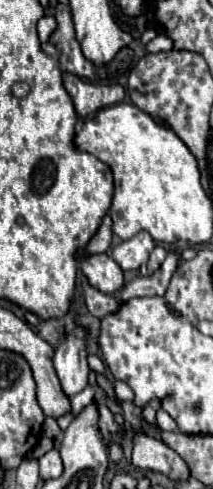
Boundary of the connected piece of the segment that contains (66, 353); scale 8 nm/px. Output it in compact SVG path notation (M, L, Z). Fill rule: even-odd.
M81 327L73 329L67 339L55 351L55 371L61 381L61 391L67 397L81 393L87 387L87 351L85 351L85 331Z

